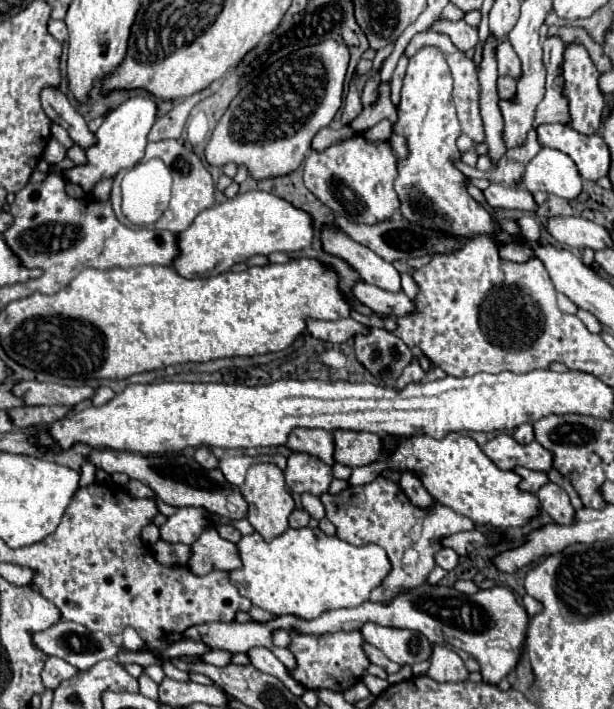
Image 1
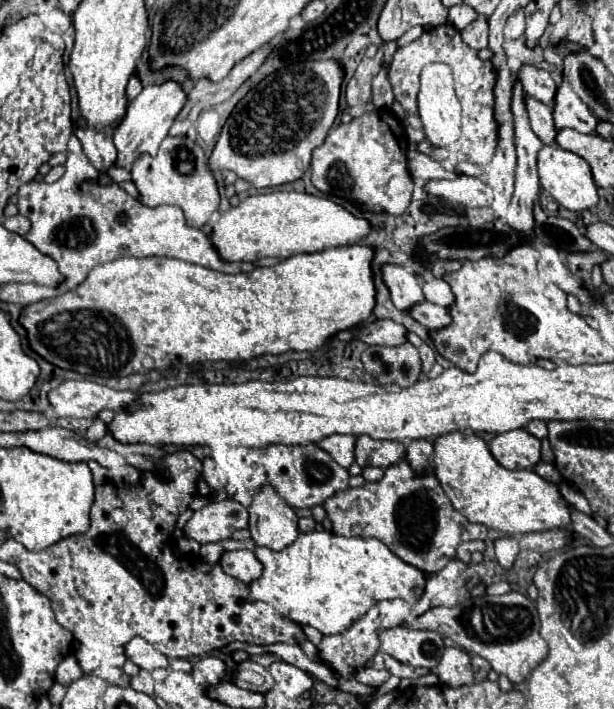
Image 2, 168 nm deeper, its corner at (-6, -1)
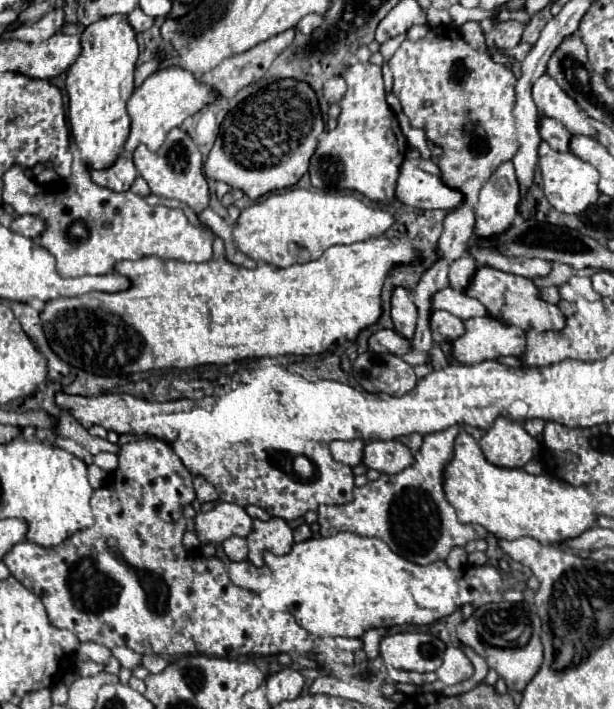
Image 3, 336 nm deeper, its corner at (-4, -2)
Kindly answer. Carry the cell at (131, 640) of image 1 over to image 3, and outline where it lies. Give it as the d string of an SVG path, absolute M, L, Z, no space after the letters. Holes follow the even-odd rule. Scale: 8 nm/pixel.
M114 647L112 655L118 659L118 663L126 669L134 669L142 663L142 655L138 655L136 651L130 651L128 647Z

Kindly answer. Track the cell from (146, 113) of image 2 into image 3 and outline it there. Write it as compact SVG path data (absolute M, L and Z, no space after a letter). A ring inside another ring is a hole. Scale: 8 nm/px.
M176 65L158 69L142 85L138 85L132 97L128 99L132 129L124 149L132 153L140 143L144 143L150 151L158 151L158 147L162 147L164 137L168 135L170 129L180 127L188 115L198 113L202 107L214 103L216 99L220 99L220 93L214 87L198 81L190 71Z

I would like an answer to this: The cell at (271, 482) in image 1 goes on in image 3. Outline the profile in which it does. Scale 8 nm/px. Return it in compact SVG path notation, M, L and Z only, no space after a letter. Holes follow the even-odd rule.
M270 519L270 521L254 521L254 531L246 537L248 539L248 561L256 567L264 567L264 553L272 551L274 555L286 555L292 545L292 527L284 519Z

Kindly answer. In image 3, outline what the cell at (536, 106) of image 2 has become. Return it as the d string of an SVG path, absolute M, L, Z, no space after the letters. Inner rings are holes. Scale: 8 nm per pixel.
M542 119L542 125L540 125L540 137L544 141L548 141L548 145L560 153L568 153L570 151L570 134L562 123L554 121L554 119Z

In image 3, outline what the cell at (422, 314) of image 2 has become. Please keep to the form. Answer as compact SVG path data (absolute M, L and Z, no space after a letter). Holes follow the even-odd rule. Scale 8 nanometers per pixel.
M434 311L430 317L430 327L432 327L434 337L442 341L454 341L462 337L466 331L464 321L448 311Z

